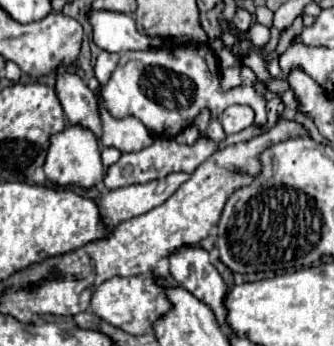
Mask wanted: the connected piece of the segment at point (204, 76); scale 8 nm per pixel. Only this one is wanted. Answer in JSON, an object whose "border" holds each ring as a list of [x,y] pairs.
{"border":[[[177,45],[149,51],[125,51],[121,53],[119,65],[111,73],[111,79],[103,89],[103,101],[115,117],[133,115],[159,137],[179,135],[193,123],[195,115],[203,107],[207,107],[211,115],[221,115],[233,103],[249,105],[255,111],[255,125],[265,125],[265,99],[255,91],[255,87],[241,85],[241,89],[233,89],[233,93],[221,93],[217,73],[219,67],[215,51],[207,45]]]}

